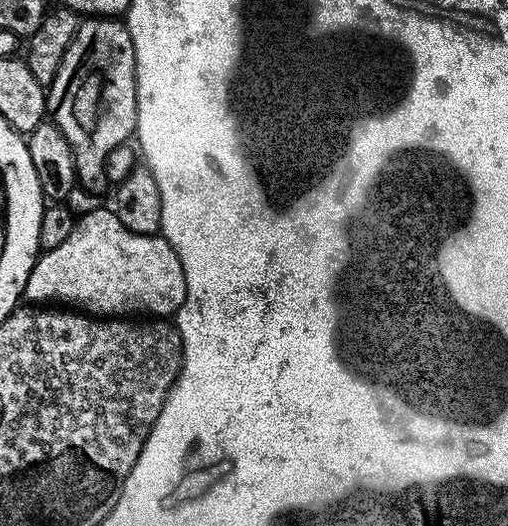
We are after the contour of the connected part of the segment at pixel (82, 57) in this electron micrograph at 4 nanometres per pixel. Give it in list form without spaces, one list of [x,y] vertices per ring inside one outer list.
[[[106,20],[103,26],[94,26],[91,30],[79,28],[74,37],[73,44],[68,48],[68,52],[64,56],[64,60],[60,64],[60,72],[56,76],[56,80],[48,88],[48,106],[52,111],[52,122],[58,125],[60,133],[66,137],[65,145],[68,147],[72,161],[74,163],[74,172],[79,183],[82,182],[86,186],[98,186],[102,182],[102,173],[106,170],[106,161],[110,158],[110,153],[117,148],[121,142],[131,141],[132,135],[138,129],[138,93],[136,92],[136,56],[134,55],[134,41],[130,38],[130,31],[125,25],[118,20]]]

